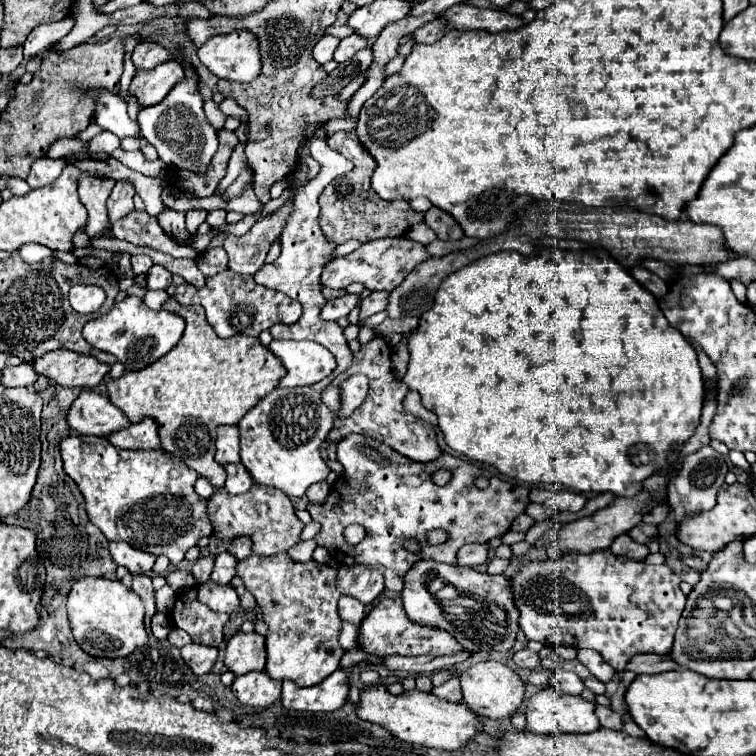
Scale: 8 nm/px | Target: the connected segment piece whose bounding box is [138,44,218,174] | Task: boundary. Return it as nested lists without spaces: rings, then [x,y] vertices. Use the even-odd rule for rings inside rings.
[[[176,46],[176,52],[172,54],[172,60],[180,62],[184,66],[184,78],[168,92],[164,102],[158,102],[156,106],[142,108],[138,114],[142,136],[156,146],[158,158],[166,166],[174,166],[180,170],[192,170],[194,174],[206,174],[210,166],[210,158],[214,156],[218,148],[218,132],[212,128],[206,120],[206,114],[202,110],[204,100],[200,94],[200,76],[192,62],[184,56],[184,46]]]

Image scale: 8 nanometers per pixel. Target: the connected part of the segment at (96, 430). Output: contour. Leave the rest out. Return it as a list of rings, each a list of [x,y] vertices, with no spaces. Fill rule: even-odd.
[[[82,390],[70,404],[66,422],[74,432],[88,436],[106,436],[130,424],[122,410],[118,410],[106,396],[92,390]]]

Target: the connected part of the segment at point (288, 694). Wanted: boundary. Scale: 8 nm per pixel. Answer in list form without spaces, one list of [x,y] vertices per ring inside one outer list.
[[[342,670],[332,672],[326,680],[312,688],[296,686],[292,680],[282,680],[284,708],[302,712],[332,712],[344,706],[348,698],[348,678]]]

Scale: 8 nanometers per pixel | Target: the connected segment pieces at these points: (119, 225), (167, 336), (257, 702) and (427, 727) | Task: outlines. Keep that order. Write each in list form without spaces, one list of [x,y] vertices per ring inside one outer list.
[[[132,210],[128,216],[114,222],[112,232],[116,238],[132,242],[136,246],[148,246],[160,252],[166,252],[174,258],[196,258],[198,252],[190,244],[178,244],[176,240],[168,238],[160,228],[158,220],[148,212]]]
[[[126,296],[122,302],[116,302],[108,314],[88,320],[82,334],[92,348],[114,354],[126,370],[142,370],[144,366],[156,362],[166,352],[170,352],[182,338],[182,332],[184,318],[166,310],[150,310],[140,298]]]
[[[250,672],[246,676],[236,676],[230,690],[242,704],[258,708],[266,708],[280,698],[280,682],[268,678],[266,672]]]
[[[382,684],[366,686],[360,690],[360,702],[356,706],[356,716],[360,720],[386,728],[394,738],[402,742],[420,744],[420,746],[438,748],[438,750],[458,750],[466,746],[466,742],[476,732],[482,730],[480,722],[476,720],[476,714],[464,704],[450,704],[450,702],[444,702],[432,696],[430,692],[420,692],[416,688],[394,696]]]

